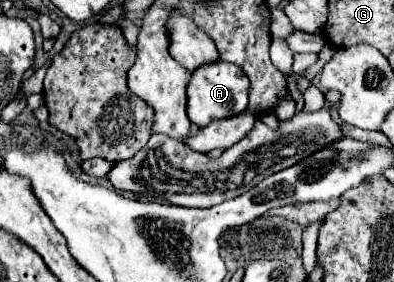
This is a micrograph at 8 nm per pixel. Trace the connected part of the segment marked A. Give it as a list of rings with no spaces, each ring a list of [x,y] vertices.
[[[217,61],[193,71],[191,83],[187,87],[187,115],[197,127],[205,127],[217,119],[229,119],[241,115],[249,105],[249,79],[241,67],[225,61]]]

